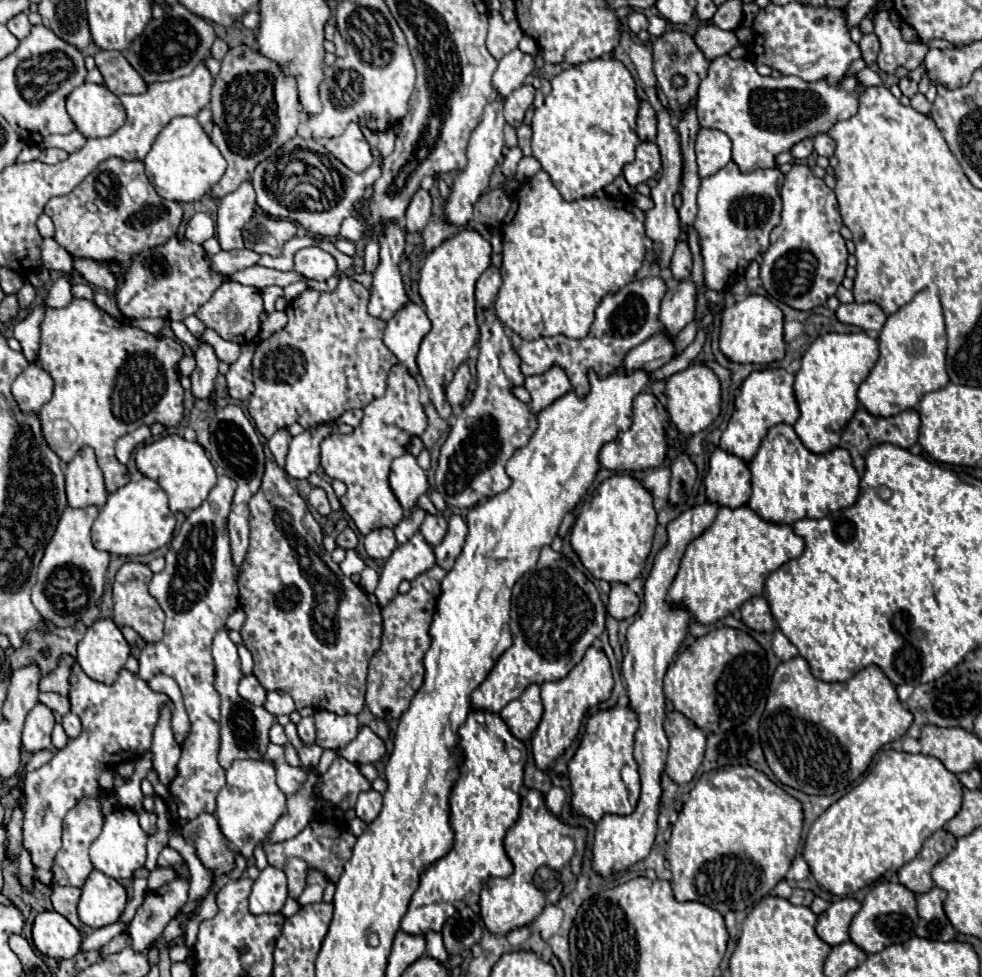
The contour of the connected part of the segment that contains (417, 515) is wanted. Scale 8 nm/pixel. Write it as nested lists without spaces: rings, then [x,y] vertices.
[[[414,508],[414,512],[410,512],[400,524],[394,526],[394,534],[396,534],[398,544],[408,542],[408,540],[420,530],[420,524],[422,524],[424,516],[426,516],[426,510],[422,510],[422,508]]]

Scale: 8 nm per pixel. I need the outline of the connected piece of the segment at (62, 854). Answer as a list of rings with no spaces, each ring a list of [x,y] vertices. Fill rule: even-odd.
[[[84,798],[80,800],[64,818],[62,828],[64,828],[64,836],[62,836],[62,848],[54,858],[54,882],[62,884],[62,886],[84,886],[88,874],[92,872],[92,862],[88,858],[88,848],[90,844],[98,838],[100,830],[104,824],[104,814],[102,814],[102,804],[98,800],[92,798]]]

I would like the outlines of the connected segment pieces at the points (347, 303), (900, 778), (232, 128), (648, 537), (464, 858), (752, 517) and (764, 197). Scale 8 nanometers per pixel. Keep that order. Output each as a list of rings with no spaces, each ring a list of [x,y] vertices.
[[[348,276],[340,278],[340,284],[332,294],[306,290],[300,298],[286,306],[288,324],[280,332],[272,334],[272,338],[258,344],[252,360],[256,388],[250,396],[248,412],[264,438],[272,438],[276,430],[288,428],[294,422],[306,428],[328,420],[338,420],[346,410],[364,408],[374,398],[384,396],[388,370],[398,362],[398,358],[382,342],[386,322],[372,318],[366,310],[368,294],[368,288]]]
[[[894,748],[882,750],[868,776],[838,802],[834,802],[812,824],[804,846],[804,860],[810,864],[812,876],[820,886],[836,896],[850,896],[860,888],[874,884],[888,870],[898,872],[906,862],[914,860],[924,840],[938,832],[950,818],[954,818],[960,806],[962,784],[958,776],[946,770],[946,766],[938,758],[926,754],[898,752]]]
[[[246,44],[230,48],[224,56],[222,68],[214,76],[210,110],[214,122],[210,140],[228,162],[224,176],[216,182],[216,186],[212,186],[212,196],[216,198],[238,190],[242,182],[250,180],[256,164],[272,156],[280,146],[284,146],[284,142],[292,140],[298,124],[302,122],[296,78],[288,78],[288,74],[280,70],[278,62],[264,58],[258,50],[252,50]]]
[[[614,474],[606,478],[588,504],[582,504],[572,528],[572,548],[594,578],[606,582],[632,582],[652,550],[656,528],[656,510],[652,494],[630,474]]]
[[[472,710],[468,714],[464,726],[460,728],[460,748],[464,752],[464,764],[460,766],[460,778],[450,794],[450,822],[456,834],[454,846],[446,856],[432,862],[420,874],[418,888],[412,894],[406,916],[402,918],[402,930],[408,934],[426,934],[430,930],[442,930],[442,924],[448,920],[448,916],[456,912],[454,900],[462,900],[470,890],[480,890],[484,880],[492,876],[510,876],[514,870],[504,850],[504,836],[520,814],[520,790],[524,764],[528,760],[528,748],[522,740],[512,736],[500,714],[488,714],[486,710]]]
[[[748,504],[740,508],[720,506],[708,530],[694,538],[676,572],[668,592],[668,602],[686,606],[700,624],[712,624],[722,616],[734,614],[748,598],[764,590],[766,576],[804,552],[804,540],[790,524],[774,524],[760,518]]]
[[[728,162],[722,170],[716,174],[702,178],[700,190],[698,190],[698,214],[694,220],[694,228],[700,238],[700,252],[704,260],[704,282],[710,290],[724,292],[730,290],[740,278],[744,278],[744,272],[748,264],[768,250],[768,236],[780,222],[780,210],[782,210],[782,198],[780,198],[780,184],[784,176],[778,168],[766,168],[766,170],[754,170],[754,172],[740,172],[736,162]]]

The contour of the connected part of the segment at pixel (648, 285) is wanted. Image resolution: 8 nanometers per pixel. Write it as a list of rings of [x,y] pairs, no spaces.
[[[658,276],[652,278],[642,278],[642,280],[632,280],[624,288],[616,290],[616,294],[606,294],[596,308],[596,322],[592,324],[590,332],[586,338],[574,340],[566,336],[552,336],[552,338],[538,338],[532,342],[522,340],[514,332],[508,330],[508,336],[518,350],[522,358],[522,372],[524,376],[534,376],[542,374],[554,364],[562,366],[572,382],[572,388],[576,390],[578,396],[584,396],[590,388],[586,372],[588,368],[594,368],[600,376],[608,376],[614,368],[618,368],[624,360],[624,356],[644,340],[648,340],[652,334],[660,332],[660,302],[666,294],[666,282]]]

